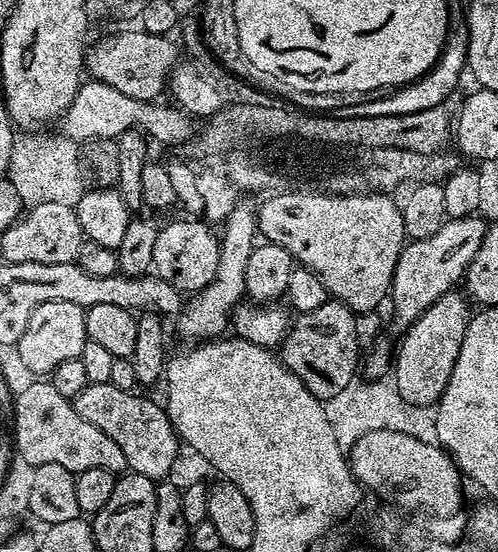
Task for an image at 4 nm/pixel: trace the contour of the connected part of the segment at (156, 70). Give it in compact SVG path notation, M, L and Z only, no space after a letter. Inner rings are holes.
M140 29L134 31L121 31L118 35L113 35L110 39L101 39L97 44L90 46L85 52L85 67L94 80L99 83L111 85L111 89L119 89L119 93L127 93L127 97L136 99L156 100L161 90L166 90L173 74L173 68L179 62L179 47L176 42L172 43L172 38L164 35L152 35Z

